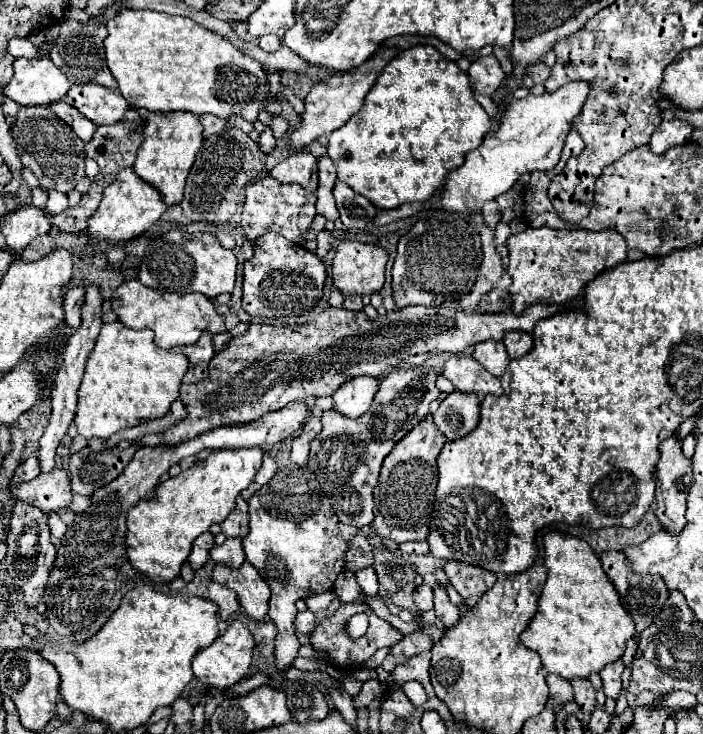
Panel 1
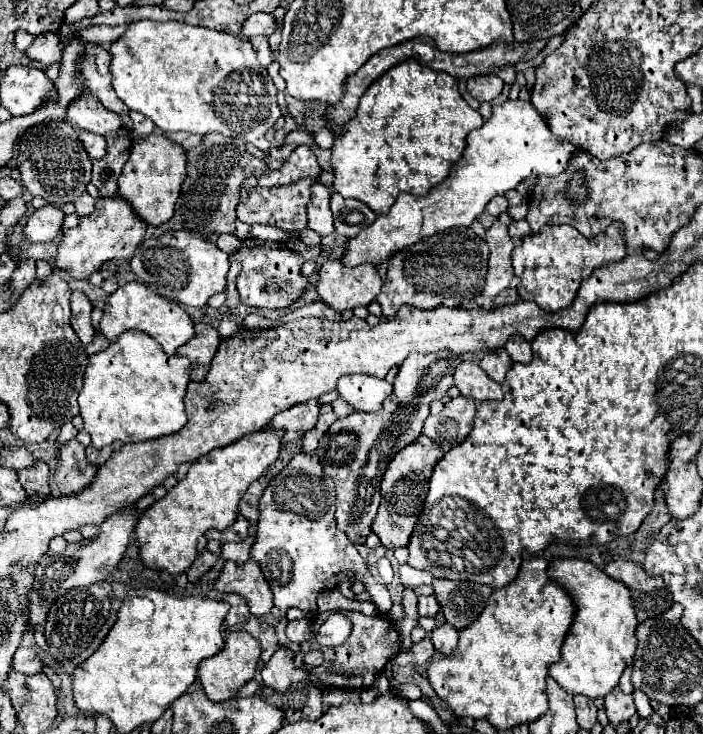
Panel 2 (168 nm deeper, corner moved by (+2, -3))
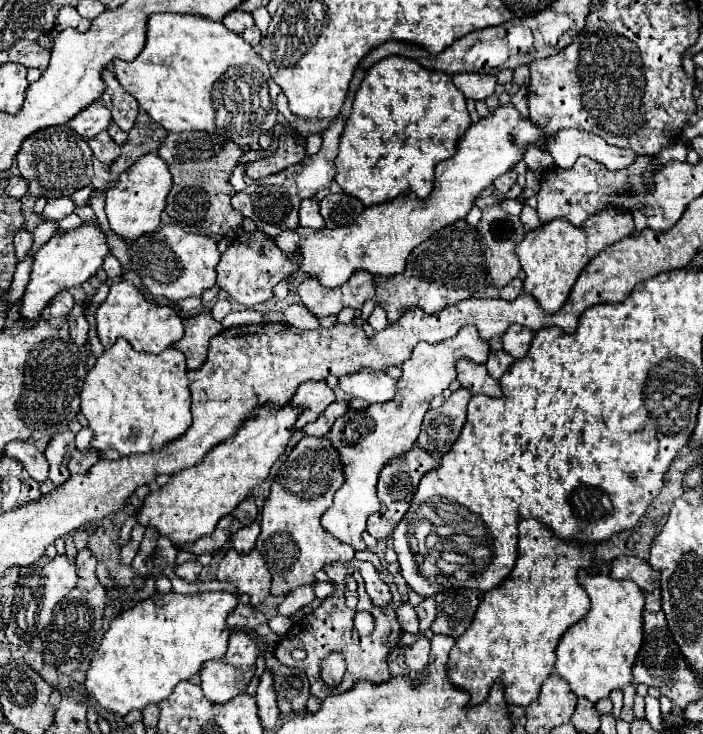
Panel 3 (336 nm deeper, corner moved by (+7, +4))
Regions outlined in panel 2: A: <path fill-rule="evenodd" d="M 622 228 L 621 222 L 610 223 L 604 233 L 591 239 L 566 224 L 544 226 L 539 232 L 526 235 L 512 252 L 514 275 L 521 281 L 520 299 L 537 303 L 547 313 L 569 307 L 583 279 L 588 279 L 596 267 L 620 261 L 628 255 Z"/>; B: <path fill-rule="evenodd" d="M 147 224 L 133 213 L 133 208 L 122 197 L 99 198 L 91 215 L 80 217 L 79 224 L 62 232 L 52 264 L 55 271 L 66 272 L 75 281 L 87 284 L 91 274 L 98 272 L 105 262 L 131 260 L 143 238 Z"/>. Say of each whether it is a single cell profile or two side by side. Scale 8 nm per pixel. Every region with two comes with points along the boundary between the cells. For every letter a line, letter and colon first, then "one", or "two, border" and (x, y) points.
A: one
B: one

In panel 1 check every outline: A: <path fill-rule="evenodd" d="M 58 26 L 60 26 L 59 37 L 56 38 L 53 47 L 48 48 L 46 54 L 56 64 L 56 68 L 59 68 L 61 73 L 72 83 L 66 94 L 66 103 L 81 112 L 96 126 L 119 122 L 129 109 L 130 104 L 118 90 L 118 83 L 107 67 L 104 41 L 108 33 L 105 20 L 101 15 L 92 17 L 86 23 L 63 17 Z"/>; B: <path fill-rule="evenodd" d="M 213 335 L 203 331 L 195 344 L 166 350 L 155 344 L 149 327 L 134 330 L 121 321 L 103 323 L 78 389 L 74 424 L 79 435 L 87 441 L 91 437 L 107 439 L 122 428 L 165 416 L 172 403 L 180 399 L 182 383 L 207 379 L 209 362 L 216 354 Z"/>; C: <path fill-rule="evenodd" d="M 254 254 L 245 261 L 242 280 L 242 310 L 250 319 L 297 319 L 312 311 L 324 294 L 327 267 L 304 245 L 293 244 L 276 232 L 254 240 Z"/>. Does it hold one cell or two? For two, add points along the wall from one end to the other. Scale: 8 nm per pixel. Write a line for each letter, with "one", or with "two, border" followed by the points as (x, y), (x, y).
A: two, border (72, 85), (74, 83), (94, 82), (101, 83), (106, 87), (117, 88)
B: two, border (174, 349), (188, 360), (188, 366), (181, 378), (182, 382)
C: one

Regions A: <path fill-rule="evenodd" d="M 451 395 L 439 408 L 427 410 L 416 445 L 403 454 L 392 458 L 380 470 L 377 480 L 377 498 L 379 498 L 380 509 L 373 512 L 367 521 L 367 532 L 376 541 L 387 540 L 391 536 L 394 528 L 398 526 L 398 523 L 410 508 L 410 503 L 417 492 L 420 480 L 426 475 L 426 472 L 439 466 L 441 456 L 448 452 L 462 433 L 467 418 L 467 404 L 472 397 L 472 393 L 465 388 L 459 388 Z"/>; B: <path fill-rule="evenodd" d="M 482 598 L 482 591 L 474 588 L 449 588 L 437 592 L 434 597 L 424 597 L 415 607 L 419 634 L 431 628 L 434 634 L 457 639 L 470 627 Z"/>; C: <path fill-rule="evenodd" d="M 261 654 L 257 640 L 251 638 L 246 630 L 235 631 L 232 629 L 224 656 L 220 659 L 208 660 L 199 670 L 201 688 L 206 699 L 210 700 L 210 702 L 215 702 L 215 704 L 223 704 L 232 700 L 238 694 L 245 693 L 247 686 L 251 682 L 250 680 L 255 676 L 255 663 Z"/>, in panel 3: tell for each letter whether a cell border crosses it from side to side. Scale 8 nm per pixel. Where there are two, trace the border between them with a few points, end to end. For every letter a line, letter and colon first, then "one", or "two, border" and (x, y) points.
A: two, border (416, 444), (428, 450), (439, 458)
B: two, border (433, 597), (436, 613), (435, 618), (430, 624), (431, 627)
C: one

